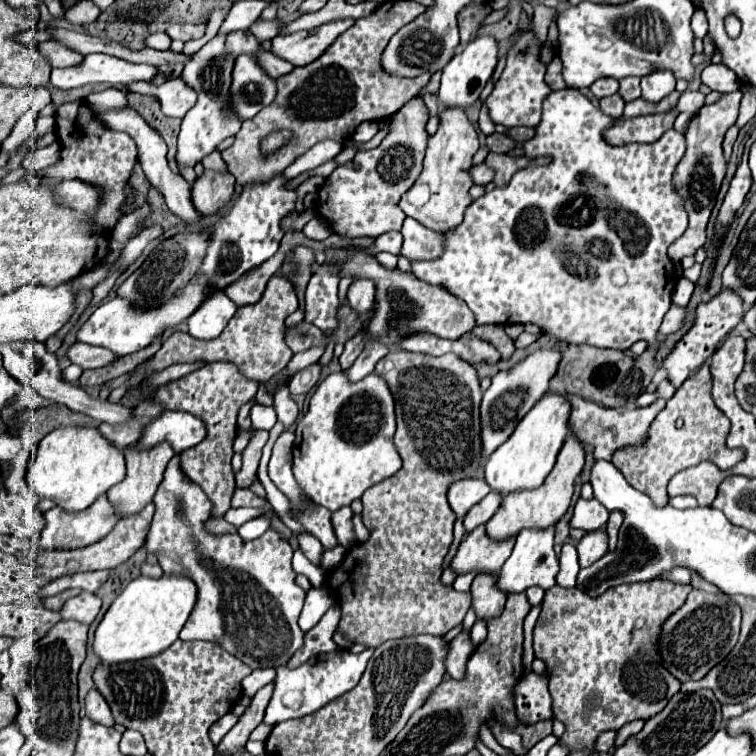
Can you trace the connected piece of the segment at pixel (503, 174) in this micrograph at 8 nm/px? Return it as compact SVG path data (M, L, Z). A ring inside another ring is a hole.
M488 153L484 163L494 169L494 185L504 187L504 185L508 185L508 181L512 179L512 175L516 171L520 171L520 169L524 169L528 165L546 165L548 159L544 159L544 157L528 159L528 157L510 157L510 155Z

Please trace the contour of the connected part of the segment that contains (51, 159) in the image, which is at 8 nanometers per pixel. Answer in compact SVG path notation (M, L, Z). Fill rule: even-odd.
M55 141L51 146L41 148L28 153L22 162L22 167L27 171L33 169L42 171L43 169L57 163L60 159L61 146Z

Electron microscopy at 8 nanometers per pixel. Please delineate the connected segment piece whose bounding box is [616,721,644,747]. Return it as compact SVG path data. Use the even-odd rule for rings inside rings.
M630 721L630 723L626 723L626 725L618 731L616 747L618 747L618 745L622 745L622 741L626 741L626 737L628 737L628 735L636 735L642 727L644 727L644 721Z

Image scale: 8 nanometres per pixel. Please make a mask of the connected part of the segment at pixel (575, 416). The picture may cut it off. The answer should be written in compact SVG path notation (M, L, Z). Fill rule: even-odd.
M564 393L564 397L570 399L570 419L568 419L568 429L570 433L584 445L592 445L594 447L594 457L596 459L610 459L612 453L616 449L622 449L626 445L638 445L644 435L646 435L646 429L650 427L650 423L654 421L654 417L662 411L662 407L666 405L664 399L656 399L652 405L644 407L644 409L634 409L634 411L626 411L626 413L620 413L618 409L610 409L610 407L604 407L604 405L598 405L594 401L584 401L582 397L578 395L568 395Z

